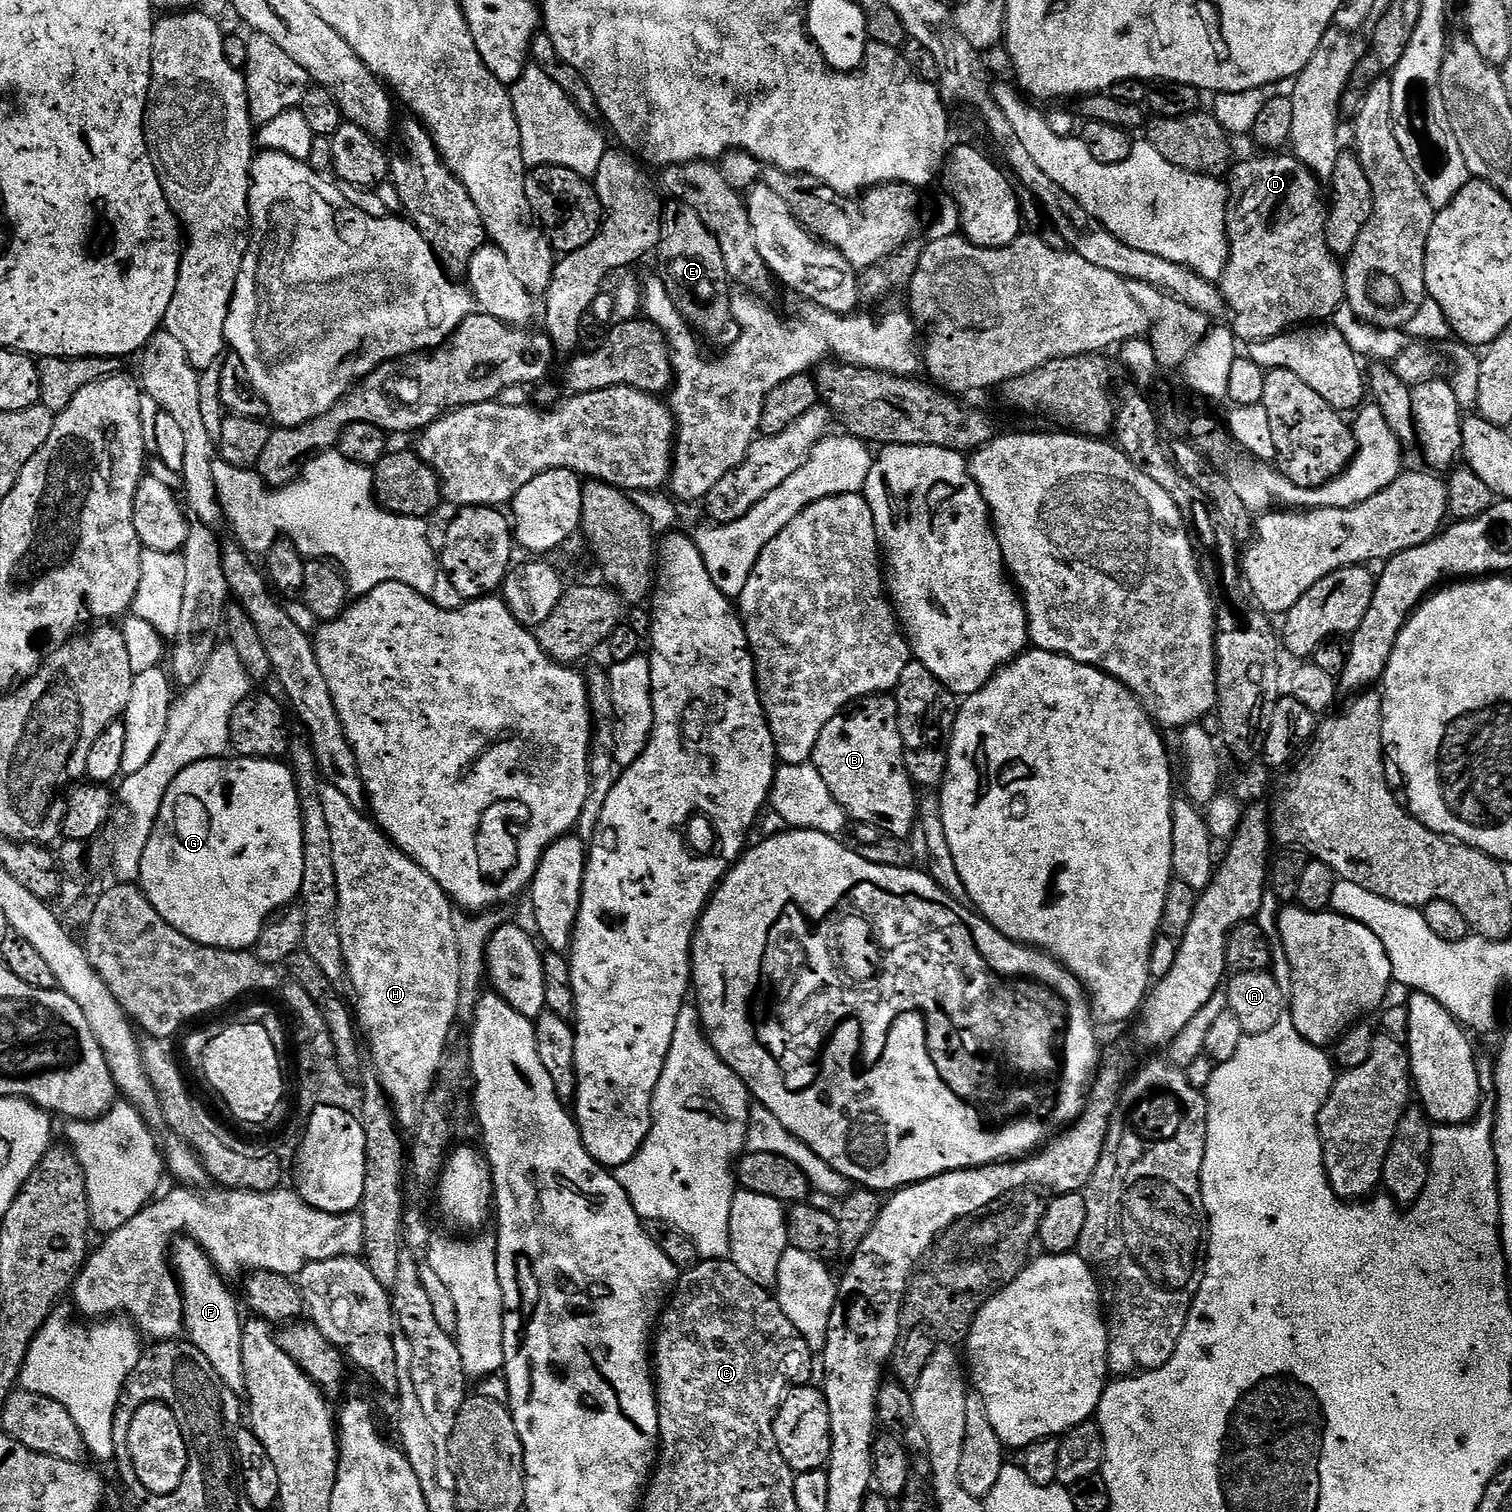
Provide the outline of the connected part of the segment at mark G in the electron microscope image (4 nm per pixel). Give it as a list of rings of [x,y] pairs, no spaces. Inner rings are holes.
[[[244,756],[228,759],[217,758],[191,764],[186,766],[186,770],[182,770],[182,774],[178,774],[178,778],[174,778],[174,782],[170,782],[156,824],[146,842],[146,850],[142,854],[138,884],[145,898],[153,904],[154,910],[161,915],[161,918],[174,930],[192,939],[194,943],[204,947],[248,950],[255,945],[258,934],[262,934],[265,924],[281,910],[289,907],[300,894],[304,869],[300,791],[296,788],[296,778],[292,775],[291,767],[279,759],[256,759]]]

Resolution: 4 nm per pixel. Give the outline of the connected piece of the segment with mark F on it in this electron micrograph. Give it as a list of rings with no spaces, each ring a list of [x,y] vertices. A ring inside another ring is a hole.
[[[177,1239],[171,1246],[170,1263],[182,1293],[184,1328],[189,1341],[201,1350],[232,1392],[243,1393],[246,1390],[245,1367],[242,1364],[244,1322],[240,1320],[239,1301],[236,1302],[216,1265],[195,1240]]]

